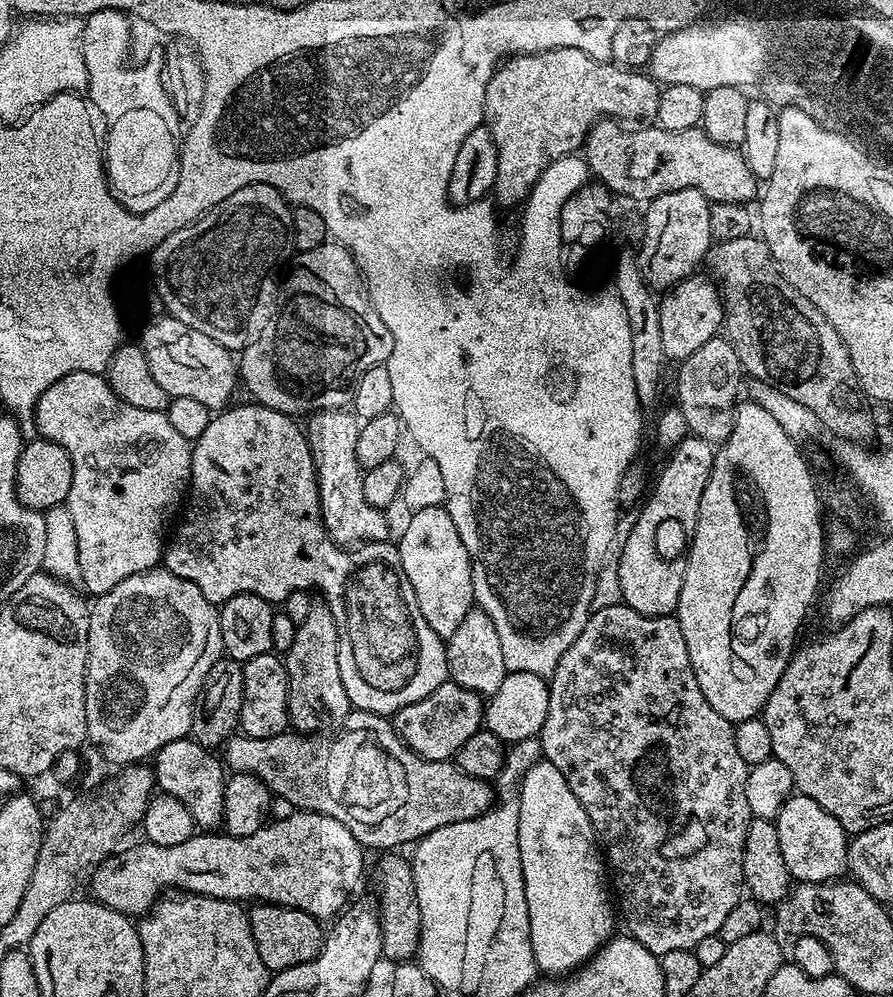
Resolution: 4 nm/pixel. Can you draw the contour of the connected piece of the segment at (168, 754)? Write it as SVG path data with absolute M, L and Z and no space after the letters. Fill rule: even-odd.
M185 738L162 746L154 757L154 780L159 791L165 796L178 798L178 802L190 810L190 818L194 818L200 830L216 830L224 822L226 768L217 757L216 761L212 756L215 755L197 740Z

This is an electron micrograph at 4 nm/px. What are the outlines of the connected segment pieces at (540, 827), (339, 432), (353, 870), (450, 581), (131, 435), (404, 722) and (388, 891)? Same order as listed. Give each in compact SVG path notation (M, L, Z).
M541 758L520 777L519 788L518 850L522 858L532 953L541 973L560 978L587 964L613 935L614 900L610 895L610 880L590 818L582 810L582 802L574 798L574 790L570 790L566 778L562 778L562 770Z
M326 408L307 417L306 435L316 462L316 484L320 488L320 521L328 536L341 546L378 544L389 539L388 520L381 509L366 502L365 469L356 457L361 421L344 408Z
M292 810L289 813L289 816L284 816L273 824L265 823L249 836L194 834L186 842L178 842L178 846L139 842L140 844L126 849L125 852L117 851L101 864L95 865L91 873L91 895L107 908L118 910L129 918L147 916L165 893L179 890L184 894L213 896L219 900L281 904L287 908L302 910L321 922L331 921L343 913L350 900L348 895L355 890L356 883L364 872L365 849L354 838L354 834L350 834L350 830L346 830L346 826L338 822L338 818L303 810Z
M447 507L418 509L408 517L410 517L408 525L405 526L400 540L398 539L402 570L406 570L406 578L410 578L410 586L414 586L414 598L418 598L418 610L422 610L422 618L430 622L430 628L440 637L450 637L458 630L458 626L462 626L462 618L466 618L466 614L474 607L472 559L468 557L458 526L454 524L454 518L450 518Z
M75 372L74 374L66 374L66 378L58 378L58 382L54 382L36 399L35 412L36 428L40 431L37 433L43 439L52 440L58 446L62 446L62 450L66 450L66 454L70 454L72 459L72 481L70 482L70 494L66 501L66 507L74 522L74 532L77 534L78 562L81 564L83 586L85 585L92 591L93 597L97 597L114 590L114 586L118 586L118 582L122 582L134 574L153 571L161 563L166 547L164 523L167 522L168 515L175 510L176 503L178 503L178 508L192 479L192 444L170 426L166 412L138 410L138 406L130 406L130 402L122 402L122 398L118 398L118 394L114 394L107 379L98 372Z
M449 680L438 686L432 694L393 713L393 728L408 748L430 761L453 759L462 743L481 731L485 705L479 693L466 690Z
M394 852L385 853L375 870L374 880L378 890L378 911L380 913L380 929L382 930L383 957L391 963L411 961L418 953L421 942L421 911L418 907L417 888L413 880L411 863L396 856Z

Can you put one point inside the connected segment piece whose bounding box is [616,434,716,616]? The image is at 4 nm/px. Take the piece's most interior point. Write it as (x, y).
(652, 565)

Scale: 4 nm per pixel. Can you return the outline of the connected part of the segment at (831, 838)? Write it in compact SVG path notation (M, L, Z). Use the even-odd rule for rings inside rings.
M792 794L782 805L777 813L774 823L778 830L778 842L782 842L782 858L786 858L786 870L790 870L793 881L801 884L826 884L841 879L843 872L849 871L848 846L850 843L849 833L841 826L814 798L806 798L799 794Z

